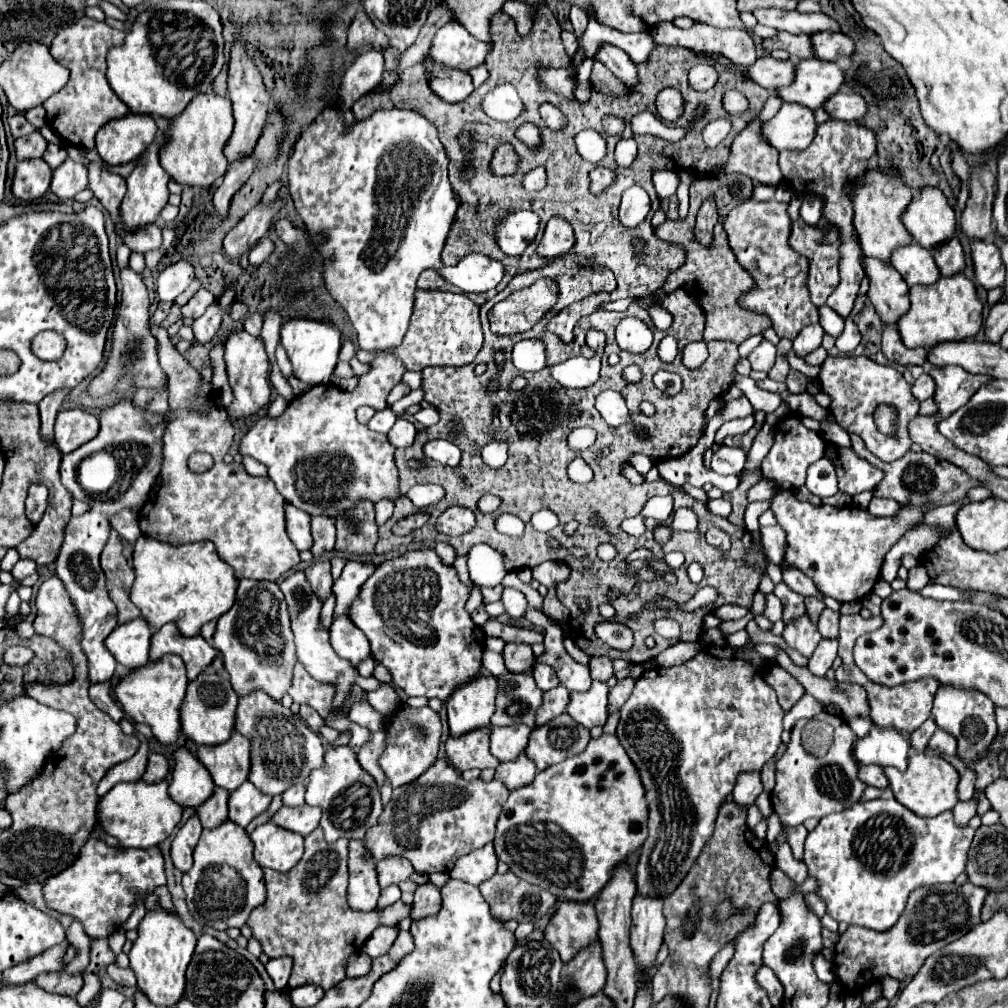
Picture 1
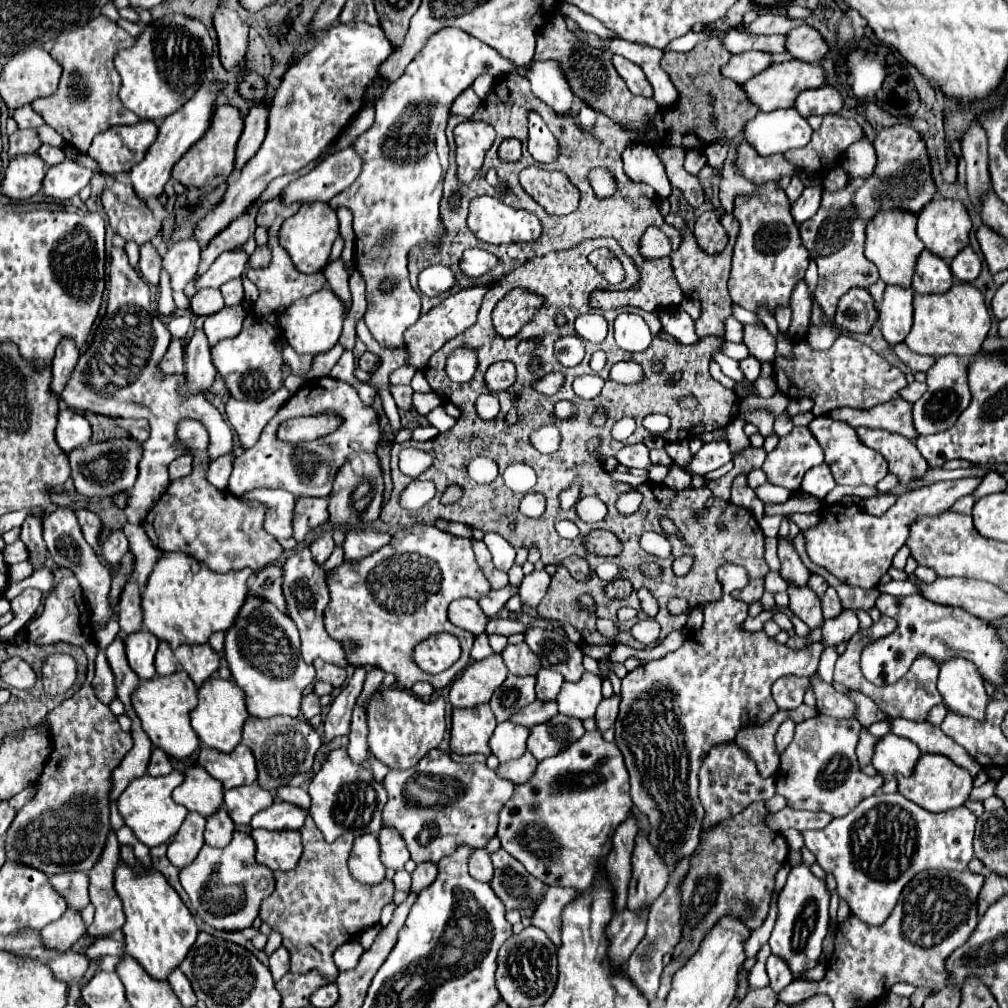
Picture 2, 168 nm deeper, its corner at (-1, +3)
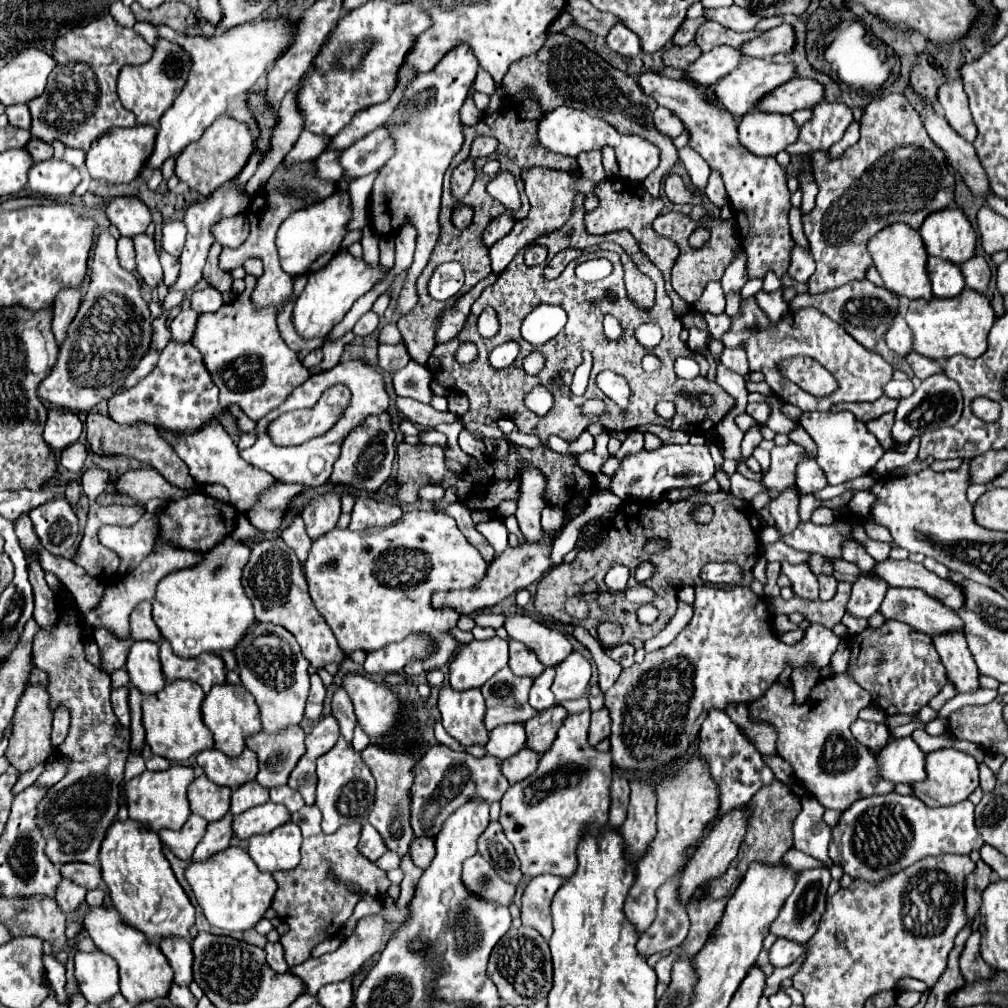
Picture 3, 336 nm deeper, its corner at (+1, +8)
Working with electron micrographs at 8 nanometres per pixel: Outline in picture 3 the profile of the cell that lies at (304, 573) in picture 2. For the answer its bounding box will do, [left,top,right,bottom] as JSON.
[281,516,311,566]

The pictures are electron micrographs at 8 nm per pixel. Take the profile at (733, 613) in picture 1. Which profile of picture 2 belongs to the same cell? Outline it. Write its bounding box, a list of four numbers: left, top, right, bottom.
[615,595,823,865]

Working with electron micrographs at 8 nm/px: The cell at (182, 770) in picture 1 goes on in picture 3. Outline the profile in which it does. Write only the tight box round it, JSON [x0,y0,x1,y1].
[187,774,231,822]

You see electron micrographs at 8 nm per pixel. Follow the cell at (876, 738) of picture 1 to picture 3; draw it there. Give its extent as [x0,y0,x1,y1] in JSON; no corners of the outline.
[877,736,925,782]

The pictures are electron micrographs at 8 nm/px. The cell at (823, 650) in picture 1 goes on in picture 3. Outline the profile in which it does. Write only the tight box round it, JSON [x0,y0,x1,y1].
[847,576,889,618]

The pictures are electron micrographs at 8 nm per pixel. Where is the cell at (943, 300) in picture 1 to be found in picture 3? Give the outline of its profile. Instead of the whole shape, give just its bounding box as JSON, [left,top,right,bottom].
[905,288,995,360]

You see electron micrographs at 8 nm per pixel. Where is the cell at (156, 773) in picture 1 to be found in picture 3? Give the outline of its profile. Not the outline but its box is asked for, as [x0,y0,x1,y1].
[143,744,171,770]

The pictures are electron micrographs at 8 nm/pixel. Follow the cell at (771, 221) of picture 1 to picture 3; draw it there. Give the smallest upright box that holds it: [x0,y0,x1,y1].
[637,72,795,280]

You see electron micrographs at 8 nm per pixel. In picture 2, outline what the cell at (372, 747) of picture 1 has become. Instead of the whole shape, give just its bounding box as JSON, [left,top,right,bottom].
[347,707,369,765]

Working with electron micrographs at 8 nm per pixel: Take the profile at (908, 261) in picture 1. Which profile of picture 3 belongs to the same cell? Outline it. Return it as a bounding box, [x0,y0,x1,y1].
[927,256,965,298]

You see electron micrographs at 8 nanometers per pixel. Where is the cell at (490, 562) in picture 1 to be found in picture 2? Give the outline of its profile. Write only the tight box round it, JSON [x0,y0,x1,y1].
[485,533,515,571]

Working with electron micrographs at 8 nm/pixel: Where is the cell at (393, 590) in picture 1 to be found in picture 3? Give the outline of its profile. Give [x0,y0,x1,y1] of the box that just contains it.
[305,512,489,676]

